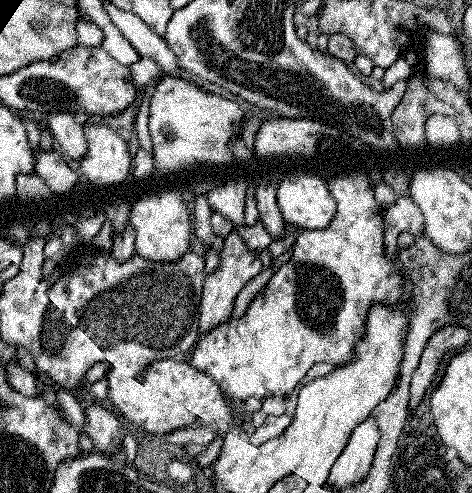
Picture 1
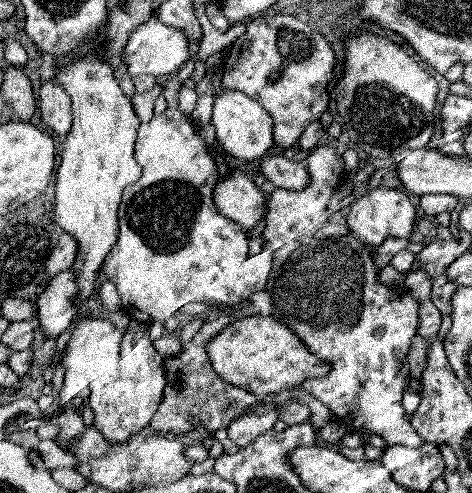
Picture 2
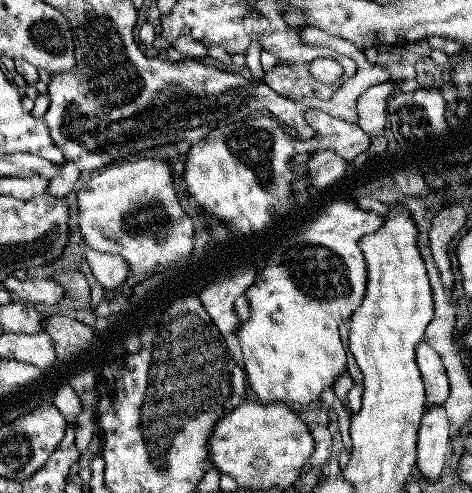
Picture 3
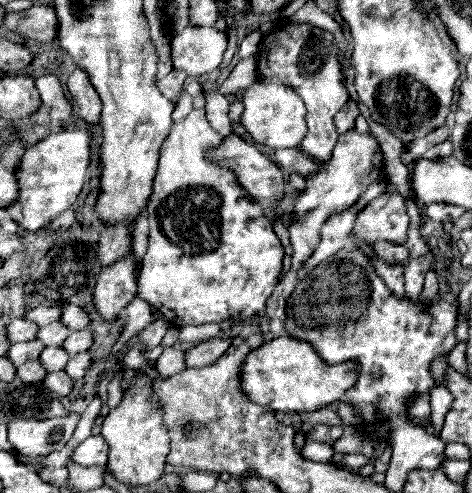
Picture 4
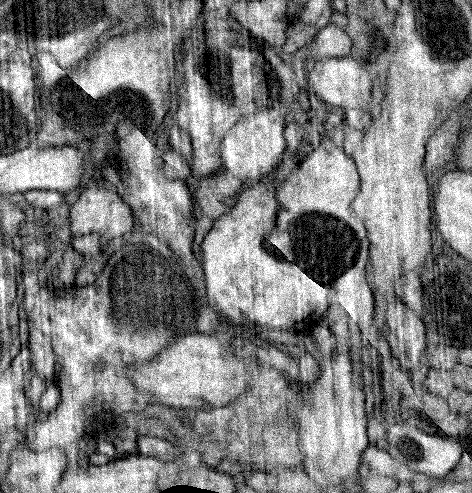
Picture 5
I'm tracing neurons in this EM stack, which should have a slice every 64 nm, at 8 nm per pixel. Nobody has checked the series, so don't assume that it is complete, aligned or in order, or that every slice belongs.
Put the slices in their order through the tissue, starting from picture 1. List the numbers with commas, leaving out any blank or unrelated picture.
1, 3, 2, 5, 4

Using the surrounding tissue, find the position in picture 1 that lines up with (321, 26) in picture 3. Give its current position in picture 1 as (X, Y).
(461, 85)

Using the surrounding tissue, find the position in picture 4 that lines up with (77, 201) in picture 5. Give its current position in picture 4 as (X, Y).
(409, 213)

